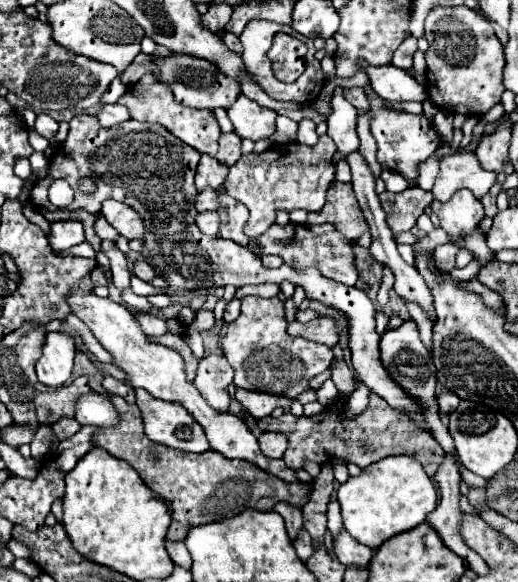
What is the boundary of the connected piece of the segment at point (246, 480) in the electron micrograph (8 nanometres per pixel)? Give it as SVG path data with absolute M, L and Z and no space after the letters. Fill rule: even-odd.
M118 396L108 398L118 410L120 422L112 428L96 430L92 444L104 448L120 460L126 460L130 466L134 466L134 470L140 474L142 482L150 490L154 490L162 500L168 500L168 508L172 508L172 524L168 528L166 540L184 540L190 528L224 520L228 518L228 512L230 516L236 516L244 508L272 510L276 502L288 502L292 506L304 506L308 502L312 490L310 484L286 484L284 480L274 478L272 474L260 470L248 460L230 460L214 450L206 450L202 454L188 454L154 444L144 434L142 418L136 404L126 404L126 400Z

